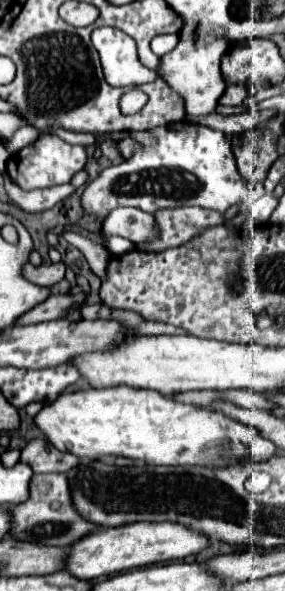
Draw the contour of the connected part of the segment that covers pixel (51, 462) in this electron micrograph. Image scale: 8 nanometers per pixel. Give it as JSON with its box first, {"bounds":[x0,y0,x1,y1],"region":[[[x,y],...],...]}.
{"bounds":[20,438,80,474],"region":[[[32,438],[22,448],[20,460],[26,462],[26,464],[32,464],[32,470],[36,474],[44,474],[44,472],[68,472],[76,464],[80,464],[80,460],[74,454],[64,454],[64,452],[56,450],[54,444],[48,442],[46,438]]]}

